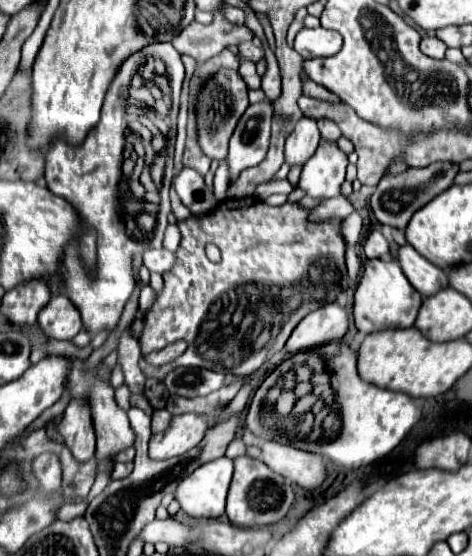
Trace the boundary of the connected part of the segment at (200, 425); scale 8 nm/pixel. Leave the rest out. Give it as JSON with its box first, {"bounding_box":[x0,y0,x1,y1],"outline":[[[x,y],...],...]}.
{"bounding_box":[148,415,208,461],"outline":[[[178,415],[164,433],[158,433],[150,439],[148,457],[154,461],[164,461],[188,453],[202,441],[206,429],[208,425],[204,415]]]}

